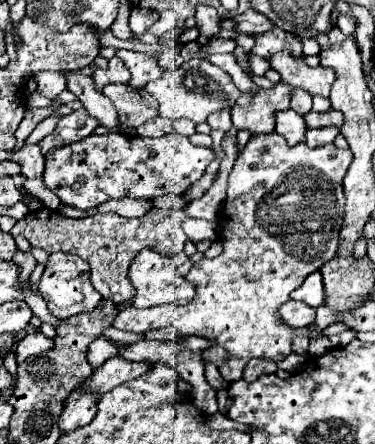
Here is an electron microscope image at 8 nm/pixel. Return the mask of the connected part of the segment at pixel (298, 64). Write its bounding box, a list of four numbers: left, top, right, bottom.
[268,49,334,97]

